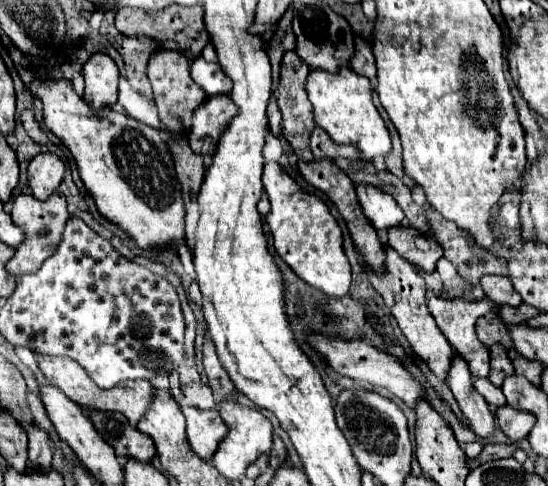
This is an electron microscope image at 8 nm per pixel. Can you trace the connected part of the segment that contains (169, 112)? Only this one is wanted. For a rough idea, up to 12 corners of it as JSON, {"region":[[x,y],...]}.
{"region":[[176,49],[148,61],[154,103],[168,131],[186,137],[206,101]]}

